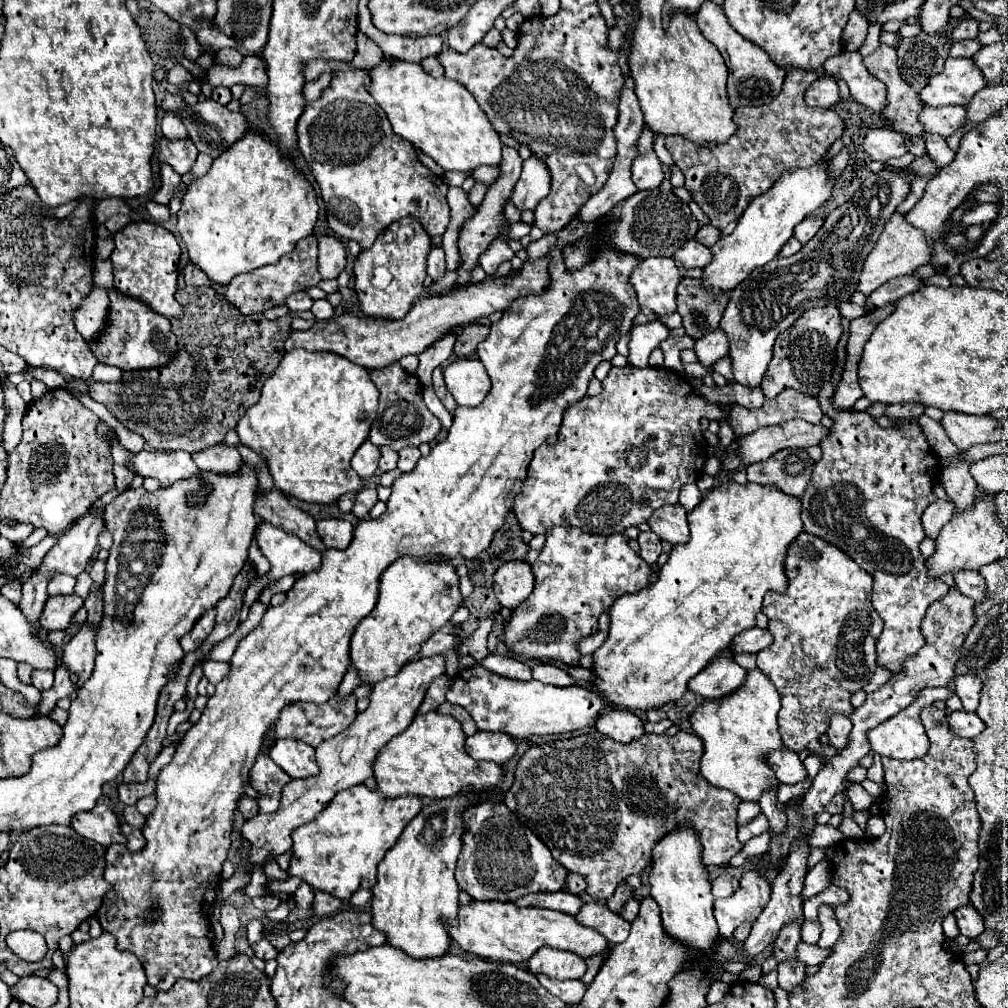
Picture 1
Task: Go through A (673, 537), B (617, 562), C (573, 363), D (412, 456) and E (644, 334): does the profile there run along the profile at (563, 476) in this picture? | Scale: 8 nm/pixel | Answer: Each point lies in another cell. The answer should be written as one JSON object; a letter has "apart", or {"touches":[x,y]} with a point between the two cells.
{"A":{"touches":[661,506]},"B":{"touches":[583,530]},"C":{"touches":[527,472]},"D":"apart","E":{"touches":[638,366]}}

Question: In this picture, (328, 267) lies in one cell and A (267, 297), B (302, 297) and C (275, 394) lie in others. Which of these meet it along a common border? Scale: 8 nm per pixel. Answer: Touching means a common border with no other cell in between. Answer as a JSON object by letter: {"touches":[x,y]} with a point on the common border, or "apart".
{"A":{"touches":[317,263]},"B":"apart","C":"apart"}

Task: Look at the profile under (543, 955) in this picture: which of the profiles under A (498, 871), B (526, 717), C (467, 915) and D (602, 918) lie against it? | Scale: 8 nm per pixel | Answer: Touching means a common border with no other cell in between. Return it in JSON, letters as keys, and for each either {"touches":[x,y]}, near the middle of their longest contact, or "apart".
{"A":"apart","B":"apart","C":{"touches":[555,948]},"D":"apart"}

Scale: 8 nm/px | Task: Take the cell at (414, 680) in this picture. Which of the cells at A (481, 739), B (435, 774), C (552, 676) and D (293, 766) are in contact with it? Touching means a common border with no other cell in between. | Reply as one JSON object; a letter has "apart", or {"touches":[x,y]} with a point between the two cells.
{"A":"apart","B":{"touches":[389,741]},"C":"apart","D":{"touches":[317,766]}}

